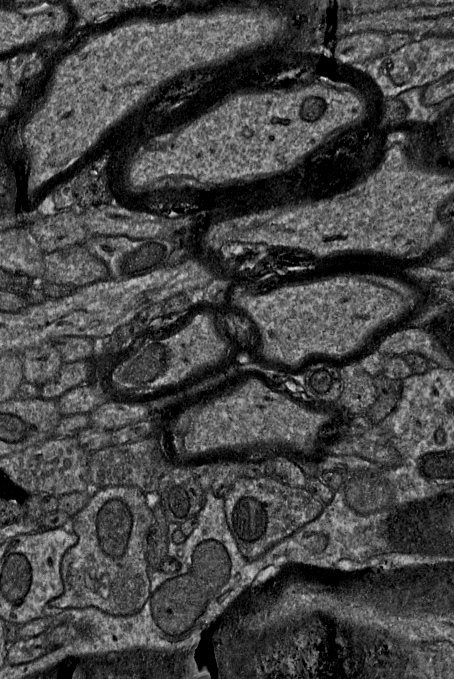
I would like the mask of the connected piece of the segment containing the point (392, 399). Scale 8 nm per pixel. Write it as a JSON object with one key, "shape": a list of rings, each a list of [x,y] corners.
{"shape":[[[382,373],[374,377],[377,399],[365,415],[374,424],[379,424],[396,407],[401,396],[402,380],[390,379]]]}

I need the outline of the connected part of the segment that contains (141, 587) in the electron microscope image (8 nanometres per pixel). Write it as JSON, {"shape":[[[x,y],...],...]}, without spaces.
{"shape":[[[107,486],[90,491],[87,505],[66,522],[63,528],[78,536],[77,543],[69,548],[60,566],[64,592],[50,600],[43,616],[55,616],[69,608],[96,607],[114,616],[129,616],[141,610],[150,595],[150,566],[147,561],[147,538],[153,523],[152,499],[132,486]]]}

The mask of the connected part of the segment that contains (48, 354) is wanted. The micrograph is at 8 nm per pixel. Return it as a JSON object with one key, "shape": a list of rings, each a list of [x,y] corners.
{"shape":[[[53,344],[27,349],[20,356],[24,381],[40,387],[52,379],[63,365],[61,354]]]}

